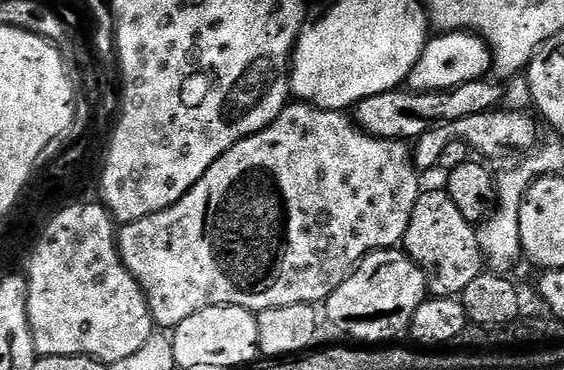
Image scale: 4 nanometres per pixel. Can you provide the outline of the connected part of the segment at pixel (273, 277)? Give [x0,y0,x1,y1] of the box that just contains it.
[119,103,423,331]

